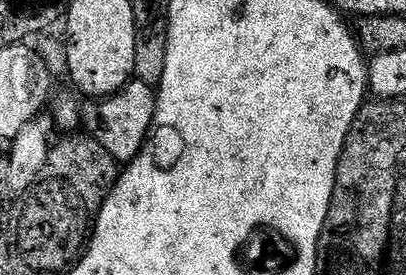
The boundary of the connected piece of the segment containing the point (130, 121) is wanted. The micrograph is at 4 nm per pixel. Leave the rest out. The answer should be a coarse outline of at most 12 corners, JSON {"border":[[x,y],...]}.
{"border":[[132,78],[82,105],[82,123],[120,165],[155,121],[156,89]]}

